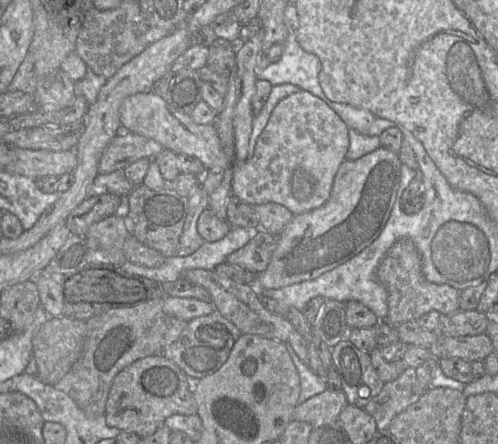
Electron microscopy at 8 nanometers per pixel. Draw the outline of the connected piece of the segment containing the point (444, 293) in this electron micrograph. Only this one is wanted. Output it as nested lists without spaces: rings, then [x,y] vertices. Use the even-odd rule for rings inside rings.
[[[401,238],[392,245],[381,260],[376,277],[387,290],[388,314],[385,321],[393,327],[416,320],[430,311],[452,314],[460,310],[460,291],[447,284],[436,284],[426,279],[422,272],[421,256],[409,238]]]

